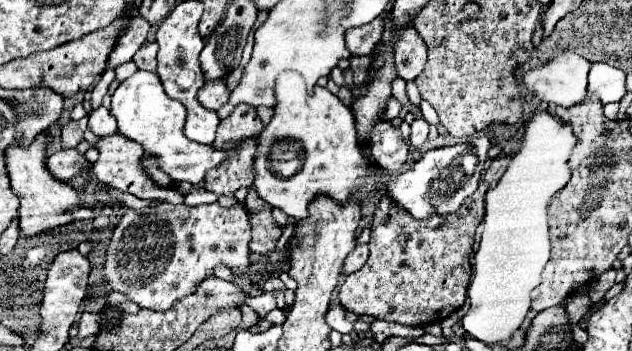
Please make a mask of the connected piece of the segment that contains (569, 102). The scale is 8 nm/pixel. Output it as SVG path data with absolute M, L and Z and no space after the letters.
M574 51L556 53L546 65L524 75L524 85L538 95L540 101L572 107L586 97L586 75L590 63Z

